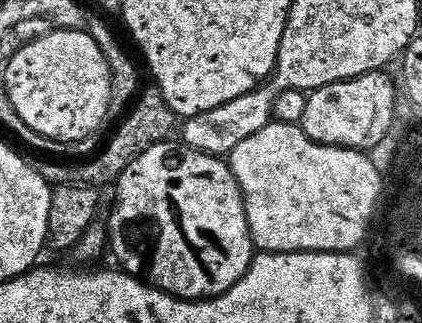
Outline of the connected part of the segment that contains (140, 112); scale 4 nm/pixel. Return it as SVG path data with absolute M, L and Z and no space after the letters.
M151 86L144 96L143 94L144 92L134 101L133 107L126 113L128 116L120 122L119 129L112 134L111 141L103 149L100 147L97 154L82 162L64 162L59 158L39 158L43 160L36 159L34 161L37 174L41 174L41 178L45 178L45 182L52 186L61 184L114 185L124 168L128 168L137 158L141 158L141 154L145 154L145 150L170 141L172 139L171 131L174 128L176 131L177 128L175 112L165 102L158 87Z

